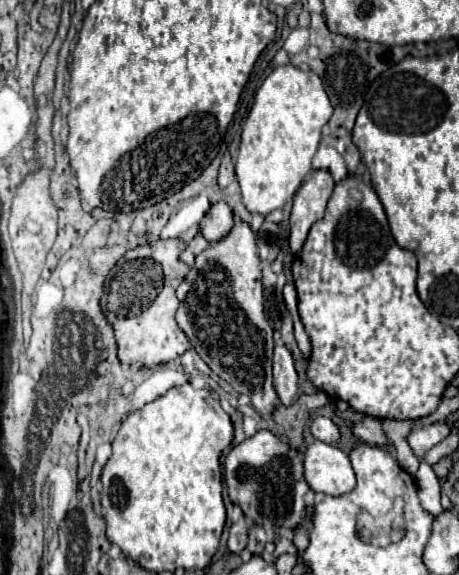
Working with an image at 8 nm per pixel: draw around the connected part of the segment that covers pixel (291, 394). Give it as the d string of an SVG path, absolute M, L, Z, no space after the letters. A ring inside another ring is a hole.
M278 344L274 348L274 388L284 406L294 404L300 396L300 384L298 384L294 360L284 344Z

